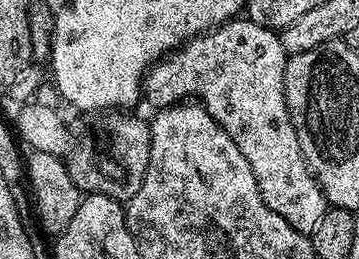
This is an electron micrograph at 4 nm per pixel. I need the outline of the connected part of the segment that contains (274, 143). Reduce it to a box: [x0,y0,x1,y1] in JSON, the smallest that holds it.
[143,19,327,235]

